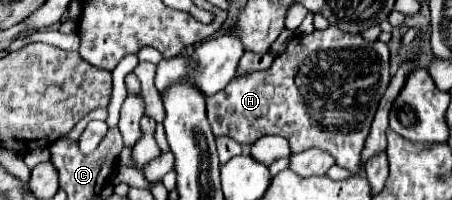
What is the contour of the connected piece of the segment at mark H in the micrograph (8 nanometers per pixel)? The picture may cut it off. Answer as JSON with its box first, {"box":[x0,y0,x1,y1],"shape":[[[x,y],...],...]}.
{"box":[205,27,389,175],"shape":[[[337,27],[313,31],[309,35],[295,35],[287,51],[277,57],[269,71],[257,77],[233,77],[233,81],[217,95],[205,101],[207,119],[215,137],[227,135],[241,145],[251,145],[263,135],[281,135],[289,141],[291,153],[301,153],[311,147],[331,153],[339,167],[361,175],[361,151],[371,129],[379,99],[389,85],[389,49],[381,41],[365,41],[361,35],[343,33]]]}

